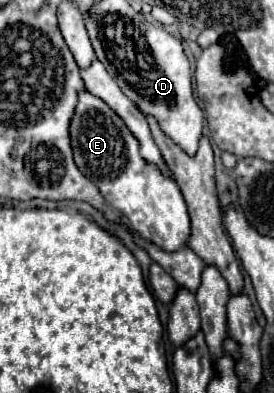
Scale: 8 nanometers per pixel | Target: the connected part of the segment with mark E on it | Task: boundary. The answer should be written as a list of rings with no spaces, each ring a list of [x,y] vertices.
[[[87,90],[79,92],[69,136],[77,168],[99,188],[107,204],[129,220],[135,232],[163,250],[179,250],[187,242],[189,216],[179,186],[171,176],[139,156],[139,140],[131,136],[131,130],[99,96],[91,96]]]

